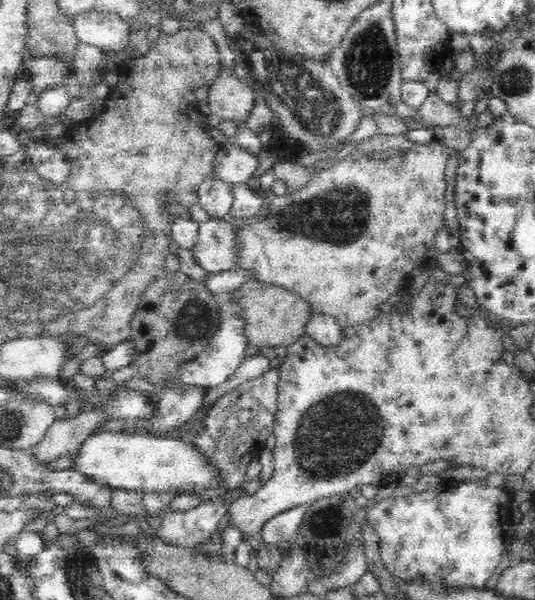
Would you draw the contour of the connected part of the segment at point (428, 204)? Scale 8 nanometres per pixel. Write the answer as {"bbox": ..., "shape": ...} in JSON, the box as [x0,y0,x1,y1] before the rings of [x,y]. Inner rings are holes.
{"bbox":[232,139,453,326],"shape":[[[434,139],[428,144],[415,144],[408,150],[404,159],[392,156],[383,160],[375,160],[371,154],[358,150],[351,157],[337,162],[329,169],[320,170],[318,174],[312,175],[310,181],[300,189],[292,189],[292,192],[286,192],[284,195],[275,196],[268,206],[268,213],[264,219],[248,221],[244,223],[238,231],[234,231],[234,242],[232,246],[232,269],[240,270],[247,274],[246,281],[256,281],[272,286],[278,286],[294,294],[298,294],[303,300],[311,304],[311,309],[325,314],[333,315],[341,326],[360,323],[372,319],[379,311],[378,305],[388,301],[388,299],[401,287],[407,287],[411,272],[415,266],[422,265],[425,260],[426,251],[434,246],[435,236],[438,230],[444,225],[444,195],[446,191],[446,182],[444,174],[446,164],[453,154],[453,150],[448,148],[442,142]]]}

